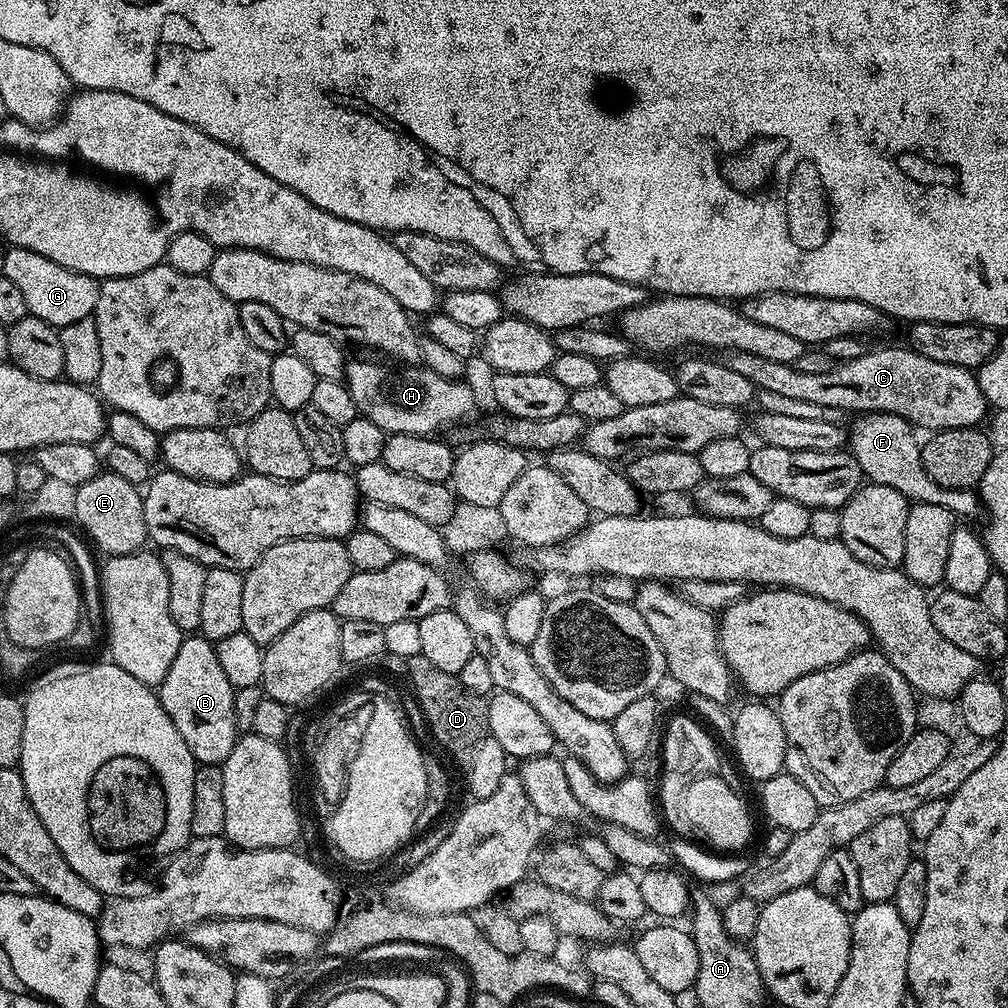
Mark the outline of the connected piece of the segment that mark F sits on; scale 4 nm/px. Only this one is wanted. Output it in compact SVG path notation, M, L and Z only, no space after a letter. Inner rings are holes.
M892 412L864 414L853 420L856 421L852 424L852 432L850 428L850 451L858 462L865 481L890 486L890 490L898 490L898 494L902 494L912 504L942 506L964 522L972 522L968 520L976 520L980 515L981 519L985 515L986 505L980 499L979 491L971 488L947 488L930 478L922 462L921 441L916 441L917 429L907 420Z

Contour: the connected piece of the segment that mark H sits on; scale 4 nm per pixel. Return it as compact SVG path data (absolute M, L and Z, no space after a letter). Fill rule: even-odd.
M349 359L344 366L344 380L354 398L357 413L370 418L370 422L374 422L374 426L378 426L385 434L401 432L430 436L439 433L439 428L448 428L451 424L466 419L476 408L476 396L472 393L471 386L464 384L463 379L447 380L442 378L442 374L434 374L434 370L423 366L396 366L391 372L386 365L375 364L372 360Z

